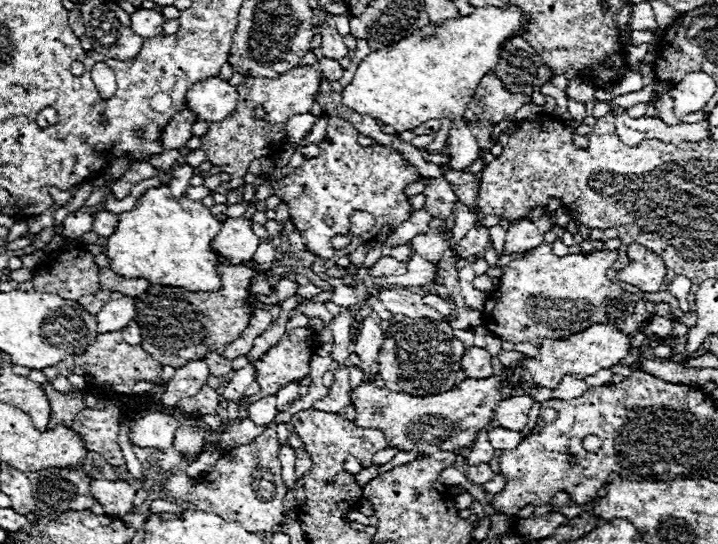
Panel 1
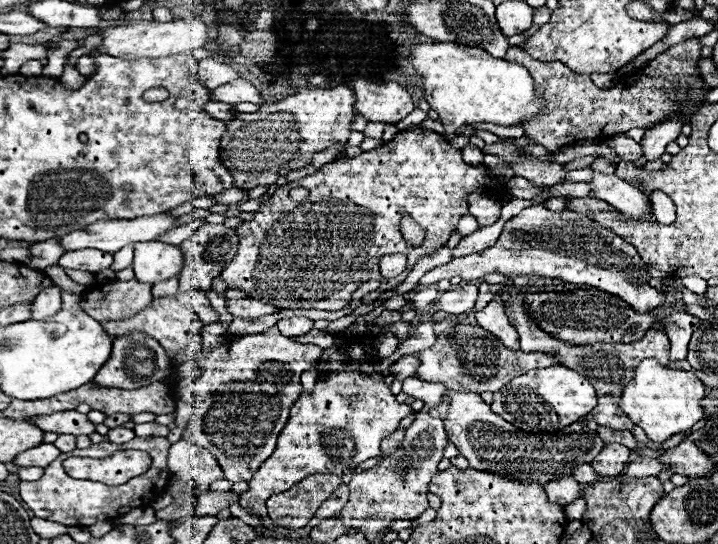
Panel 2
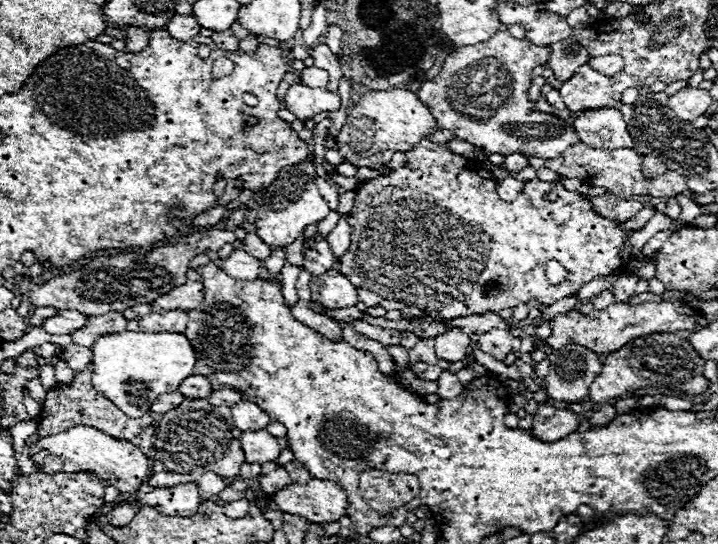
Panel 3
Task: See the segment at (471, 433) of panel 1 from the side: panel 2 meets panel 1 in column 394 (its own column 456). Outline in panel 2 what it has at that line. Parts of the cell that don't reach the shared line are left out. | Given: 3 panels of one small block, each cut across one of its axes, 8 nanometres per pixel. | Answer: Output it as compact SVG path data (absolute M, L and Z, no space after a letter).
M448 389L442 396L441 404L430 409L429 414L444 420L448 440L460 450L460 454L470 462L472 468L516 476L516 478L536 478L544 486L546 480L554 476L570 476L576 464L590 464L596 454L606 446L594 430L586 424L572 424L556 434L528 434L516 430L512 424L502 420L490 410L490 404L482 402L480 394L456 392Z

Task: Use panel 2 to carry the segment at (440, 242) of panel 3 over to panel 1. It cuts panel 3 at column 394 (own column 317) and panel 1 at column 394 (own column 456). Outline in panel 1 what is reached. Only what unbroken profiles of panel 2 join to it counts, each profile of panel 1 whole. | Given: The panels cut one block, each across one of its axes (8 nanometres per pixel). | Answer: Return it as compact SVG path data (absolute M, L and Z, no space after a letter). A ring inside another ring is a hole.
M328 116L328 134L322 140L320 154L316 158L304 158L302 166L296 168L292 174L282 176L276 182L270 182L268 176L264 182L270 184L274 194L288 204L290 220L300 230L302 242L306 250L324 258L324 260L338 260L354 252L360 244L370 242L376 238L384 224L402 224L410 216L408 198L404 196L404 186L418 180L416 168L406 162L398 150L388 146L374 146L364 148L358 144L358 130L338 116ZM354 210L364 210L376 218L376 224L370 232L354 236L352 244L344 250L330 248L330 238L334 234L346 234L350 228L350 216ZM324 216L332 218L332 226L324 222Z

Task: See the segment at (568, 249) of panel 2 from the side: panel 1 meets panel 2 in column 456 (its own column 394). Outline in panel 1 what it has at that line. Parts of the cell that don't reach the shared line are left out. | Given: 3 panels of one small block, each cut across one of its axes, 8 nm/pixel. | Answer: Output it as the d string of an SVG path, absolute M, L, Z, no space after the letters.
M386 256L386 258L380 258L370 270L368 274L374 276L374 278L384 278L384 276L402 276L406 274L408 268L406 268L406 262L400 262L392 256Z

